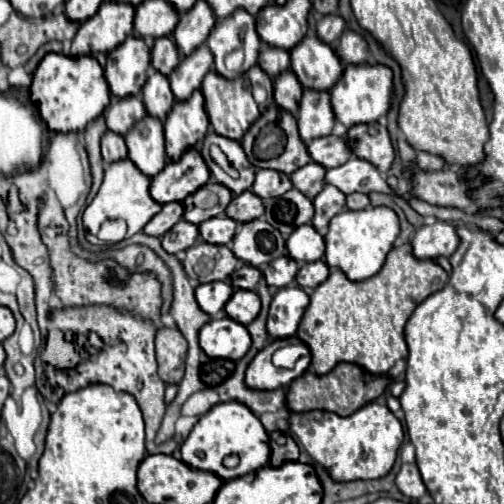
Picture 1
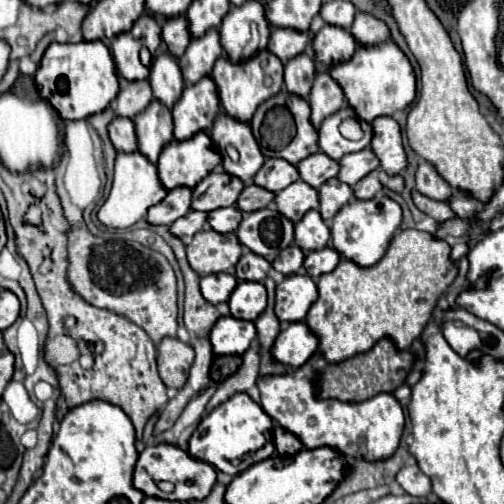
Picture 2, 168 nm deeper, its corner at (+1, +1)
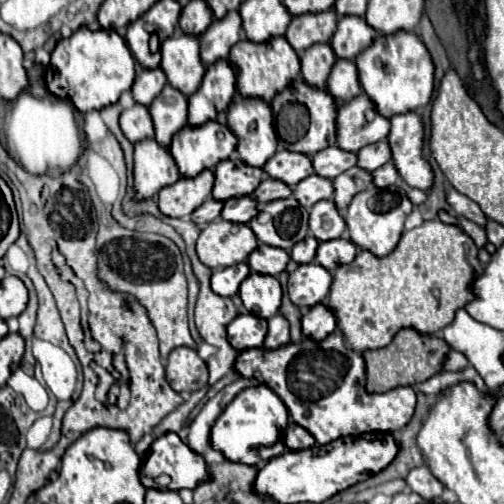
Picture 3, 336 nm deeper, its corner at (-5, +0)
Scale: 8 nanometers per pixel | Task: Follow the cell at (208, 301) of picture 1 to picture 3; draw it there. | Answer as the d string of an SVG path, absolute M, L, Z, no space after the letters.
M235 264L235 266L229 266L229 268L223 268L223 270L217 270L213 272L211 276L211 290L219 296L225 296L225 298L231 298L239 292L239 284L251 274L249 266L247 264Z

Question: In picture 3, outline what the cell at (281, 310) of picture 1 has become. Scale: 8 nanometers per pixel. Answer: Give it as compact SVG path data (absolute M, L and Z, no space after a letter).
M319 264L297 266L297 270L289 274L287 282L289 298L297 308L311 308L321 304L327 298L329 286L331 286L331 276Z

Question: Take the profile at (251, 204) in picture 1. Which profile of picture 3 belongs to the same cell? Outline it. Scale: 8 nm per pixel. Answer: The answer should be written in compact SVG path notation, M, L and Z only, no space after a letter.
M263 178L263 182L257 186L257 190L251 194L257 202L271 202L271 200L281 200L289 198L293 192L287 184L273 180L273 178Z

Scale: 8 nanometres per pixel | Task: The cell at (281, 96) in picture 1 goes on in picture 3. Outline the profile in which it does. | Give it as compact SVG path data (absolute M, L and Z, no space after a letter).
M315 44L299 54L301 58L301 74L309 86L323 88L327 82L327 74L335 64L335 54L329 44Z

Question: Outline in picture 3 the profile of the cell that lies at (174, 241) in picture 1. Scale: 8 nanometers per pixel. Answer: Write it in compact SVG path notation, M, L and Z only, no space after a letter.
M211 196L191 214L191 220L197 224L197 226L201 226L201 224L209 224L209 222L213 222L219 214L221 214L221 208L223 208L223 202L217 202L217 200L213 200Z

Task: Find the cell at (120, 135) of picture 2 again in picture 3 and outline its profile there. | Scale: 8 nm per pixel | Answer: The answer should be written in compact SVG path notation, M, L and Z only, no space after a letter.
M135 104L133 108L123 110L121 112L121 118L119 118L119 124L121 124L123 134L127 136L127 140L131 144L155 136L153 134L153 122L151 122L151 116L149 116L147 106Z

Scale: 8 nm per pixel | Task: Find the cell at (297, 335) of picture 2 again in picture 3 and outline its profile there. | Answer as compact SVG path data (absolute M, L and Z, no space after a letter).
M317 304L313 308L309 308L303 318L301 318L301 332L303 336L307 338L315 338L317 342L327 338L329 332L335 332L335 316L333 312L323 306L323 304Z

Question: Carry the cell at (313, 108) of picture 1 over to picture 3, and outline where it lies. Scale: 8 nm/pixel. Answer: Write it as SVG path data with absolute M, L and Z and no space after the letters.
M353 60L335 62L335 66L327 78L327 92L335 98L337 104L343 104L363 92Z

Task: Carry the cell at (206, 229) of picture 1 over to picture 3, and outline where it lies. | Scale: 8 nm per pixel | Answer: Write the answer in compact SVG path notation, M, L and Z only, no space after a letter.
M251 196L231 198L225 202L221 210L221 218L235 224L249 224L249 220L255 218L255 214L257 214L257 202Z

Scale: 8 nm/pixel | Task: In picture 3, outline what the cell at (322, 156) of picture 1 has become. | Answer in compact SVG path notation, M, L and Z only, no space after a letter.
M361 94L351 102L345 102L337 108L337 146L341 150L357 154L363 146L385 140L389 134L389 120L375 116L373 122L365 124L363 112L371 106L369 98Z

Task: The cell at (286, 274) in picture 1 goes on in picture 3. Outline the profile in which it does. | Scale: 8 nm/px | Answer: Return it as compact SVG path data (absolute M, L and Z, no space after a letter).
M313 236L303 238L303 242L297 242L291 250L291 260L297 264L309 264L315 258L315 250L317 250L317 240Z

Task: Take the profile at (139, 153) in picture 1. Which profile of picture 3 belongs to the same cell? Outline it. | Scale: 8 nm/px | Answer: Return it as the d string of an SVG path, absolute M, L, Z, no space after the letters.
M167 84L159 98L151 102L149 114L155 126L155 140L159 146L167 148L173 134L177 134L187 124L187 100L179 90Z

